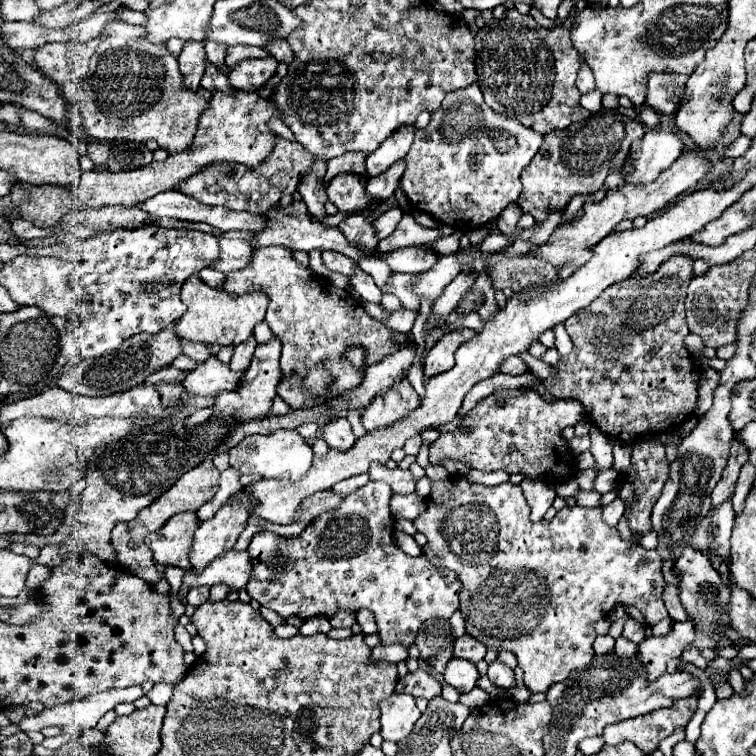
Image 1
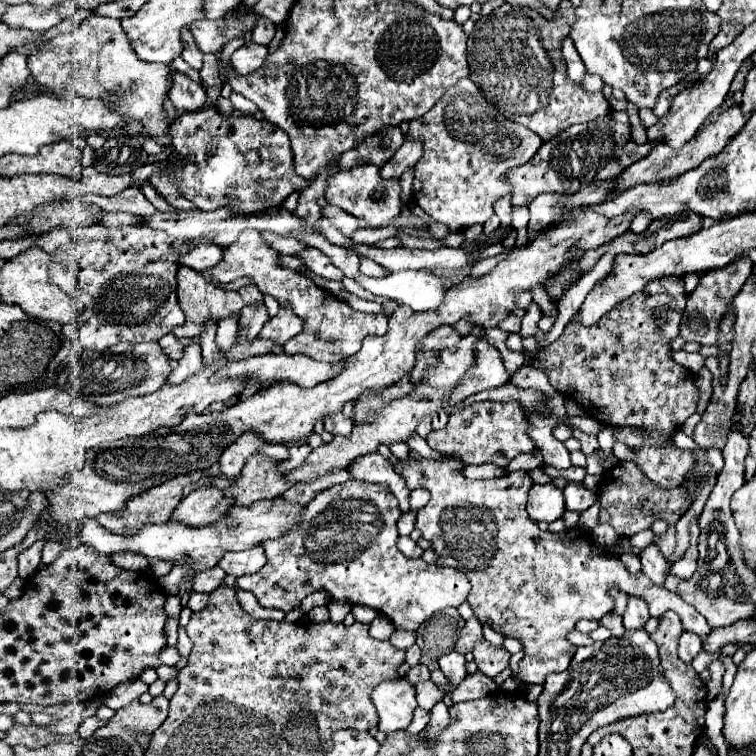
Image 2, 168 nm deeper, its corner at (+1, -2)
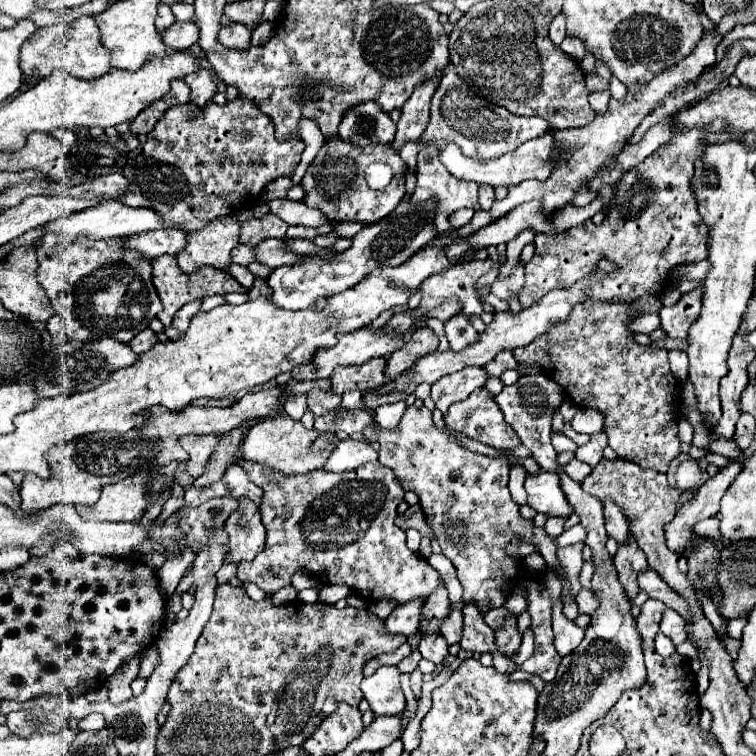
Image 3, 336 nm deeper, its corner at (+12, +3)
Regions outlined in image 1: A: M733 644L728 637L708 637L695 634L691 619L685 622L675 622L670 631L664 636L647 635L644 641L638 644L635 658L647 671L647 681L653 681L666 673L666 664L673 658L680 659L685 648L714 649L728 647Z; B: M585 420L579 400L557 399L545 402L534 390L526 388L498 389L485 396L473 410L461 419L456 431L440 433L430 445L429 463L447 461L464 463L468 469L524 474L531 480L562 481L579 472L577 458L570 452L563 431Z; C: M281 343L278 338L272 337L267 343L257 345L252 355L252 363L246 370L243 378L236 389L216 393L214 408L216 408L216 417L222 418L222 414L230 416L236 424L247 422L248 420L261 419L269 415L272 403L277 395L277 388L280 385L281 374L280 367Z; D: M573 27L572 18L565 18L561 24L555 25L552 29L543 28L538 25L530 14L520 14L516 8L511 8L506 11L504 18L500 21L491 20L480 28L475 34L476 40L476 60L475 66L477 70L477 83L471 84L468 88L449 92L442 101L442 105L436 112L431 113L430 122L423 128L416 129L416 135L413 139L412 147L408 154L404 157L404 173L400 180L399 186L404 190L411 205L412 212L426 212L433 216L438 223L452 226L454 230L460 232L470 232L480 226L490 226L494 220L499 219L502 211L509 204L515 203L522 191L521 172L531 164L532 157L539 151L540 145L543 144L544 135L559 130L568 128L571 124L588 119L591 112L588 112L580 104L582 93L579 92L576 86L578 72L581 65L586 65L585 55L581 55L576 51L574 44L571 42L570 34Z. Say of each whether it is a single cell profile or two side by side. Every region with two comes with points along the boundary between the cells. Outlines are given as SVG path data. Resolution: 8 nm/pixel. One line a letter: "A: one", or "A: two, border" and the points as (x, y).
A: one
B: one
C: one
D: two, border (477, 83), (485, 103), (489, 107), (503, 115), (517, 119), (543, 135)

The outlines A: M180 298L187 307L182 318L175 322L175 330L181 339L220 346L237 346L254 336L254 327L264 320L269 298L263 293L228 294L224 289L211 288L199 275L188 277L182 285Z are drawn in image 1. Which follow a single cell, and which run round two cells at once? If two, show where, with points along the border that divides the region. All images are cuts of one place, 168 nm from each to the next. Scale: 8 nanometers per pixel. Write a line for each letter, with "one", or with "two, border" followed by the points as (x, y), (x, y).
A: one

